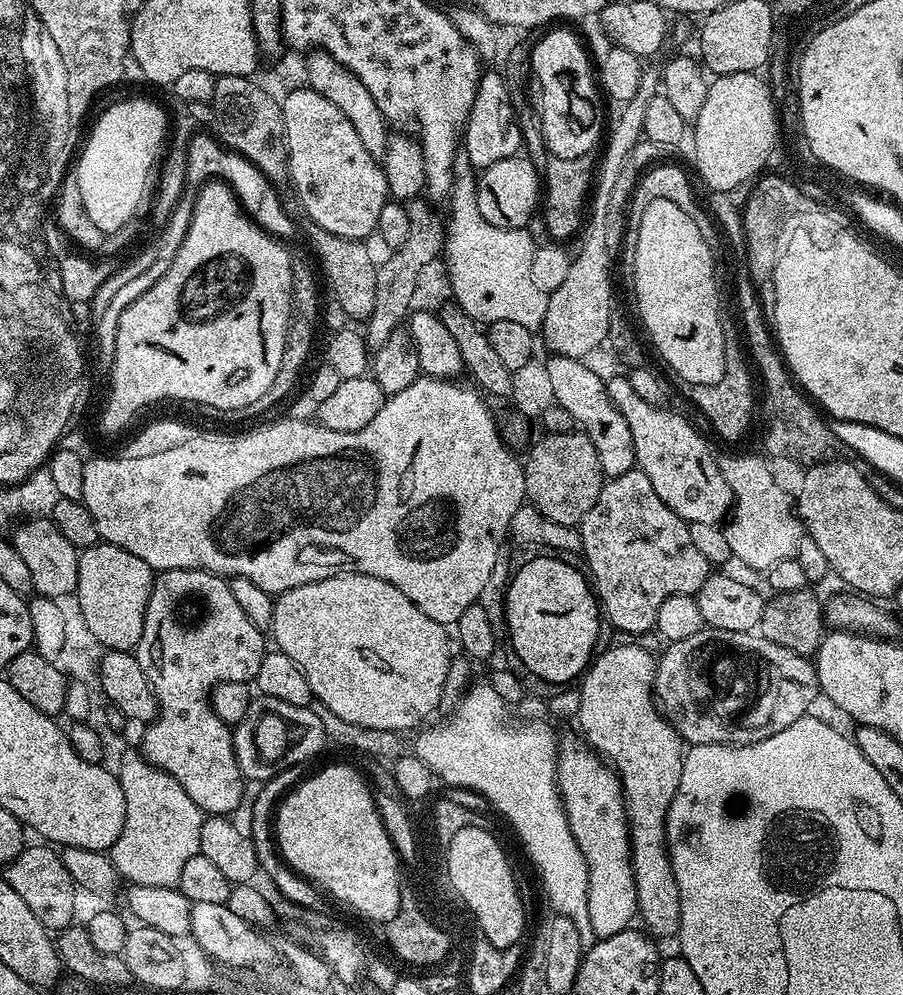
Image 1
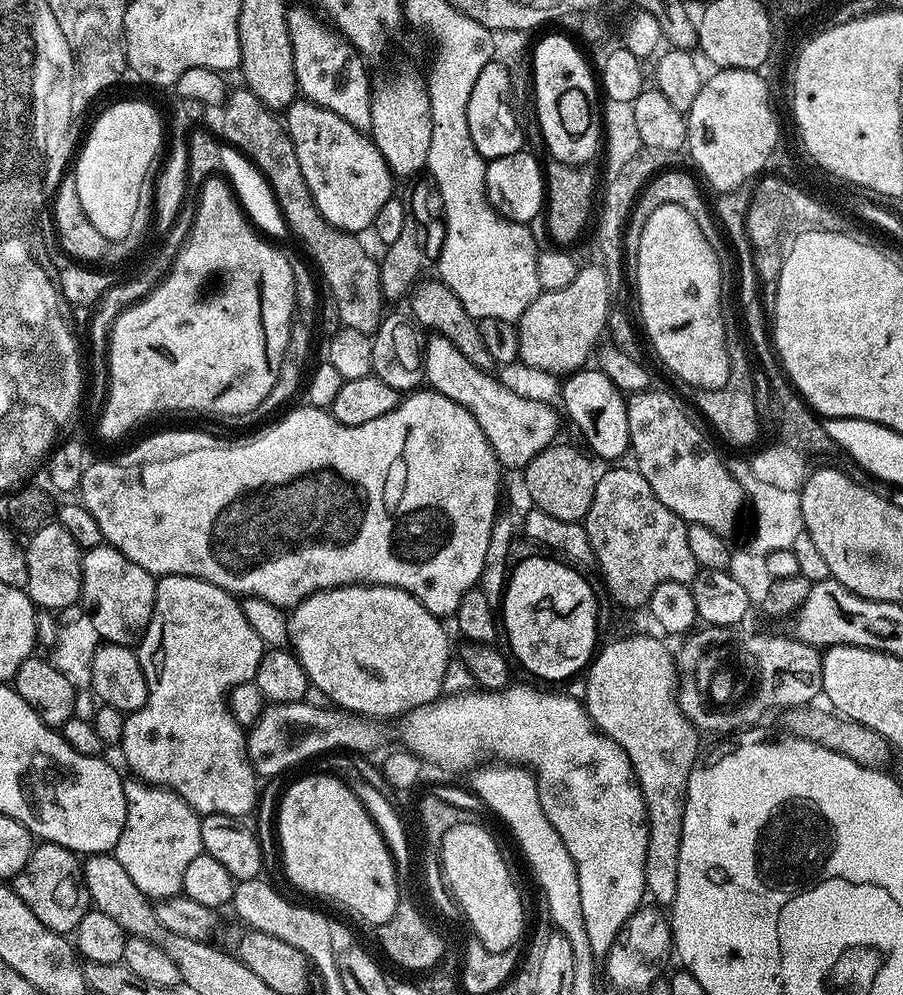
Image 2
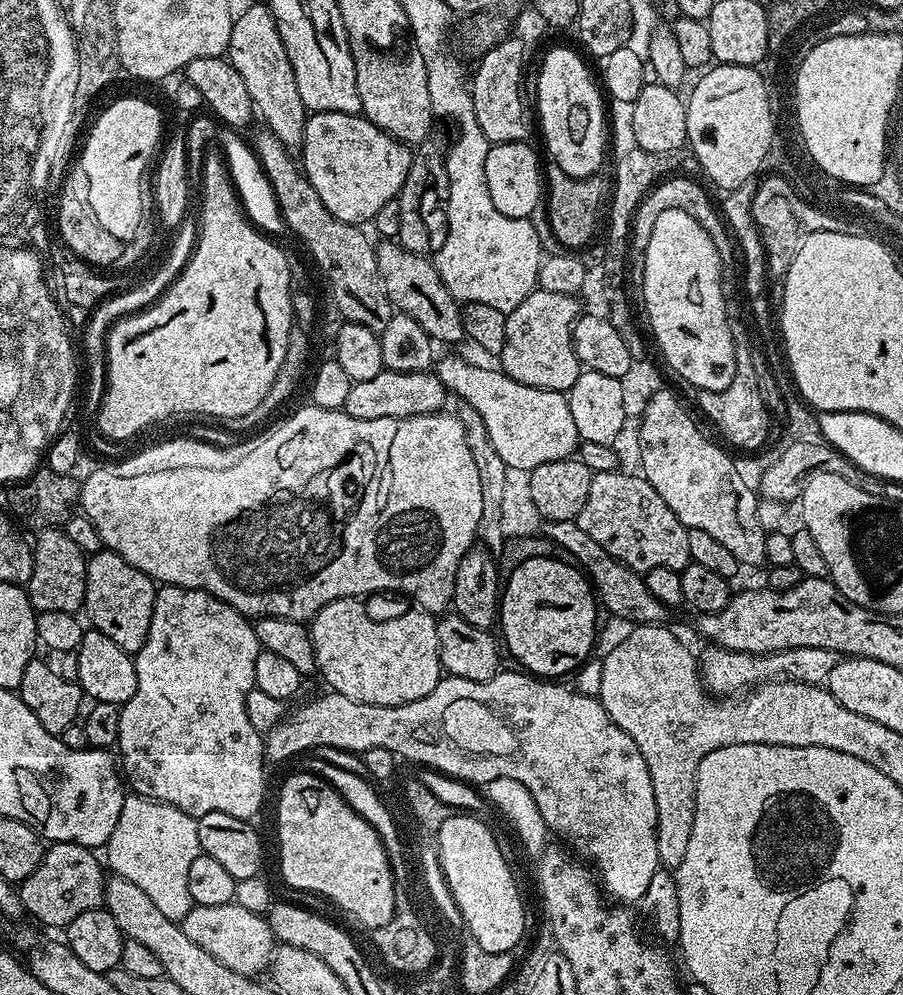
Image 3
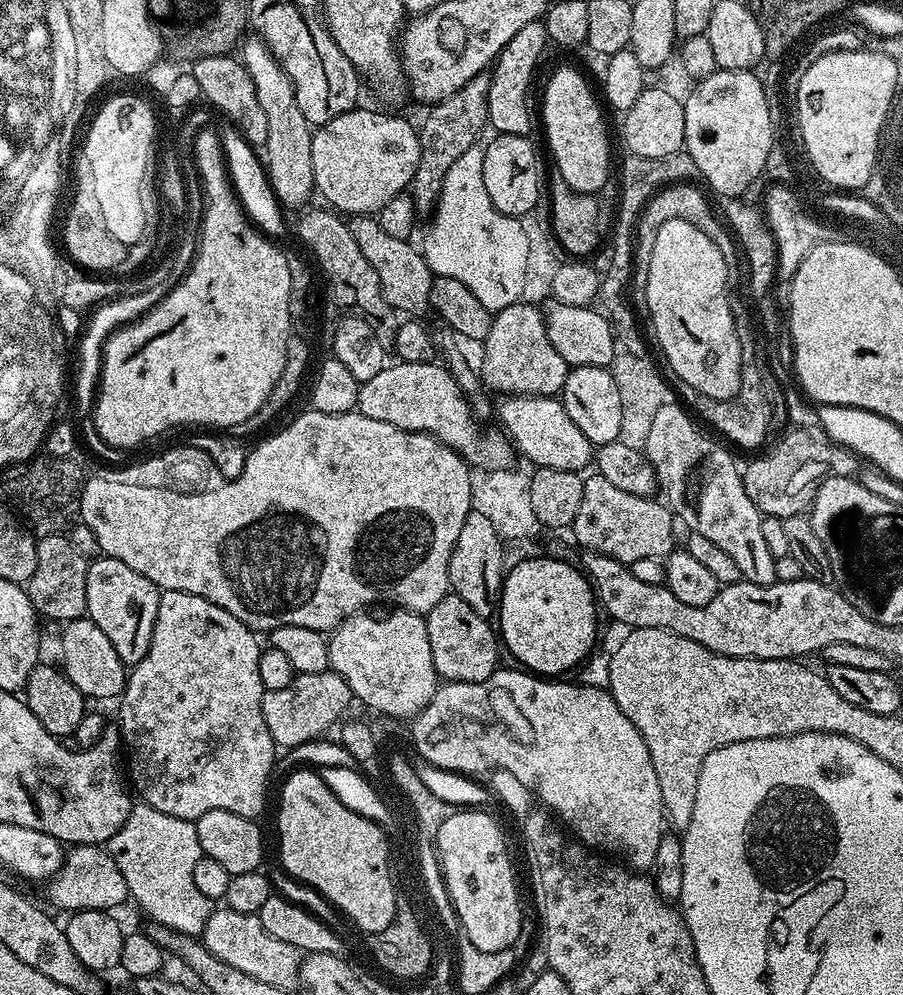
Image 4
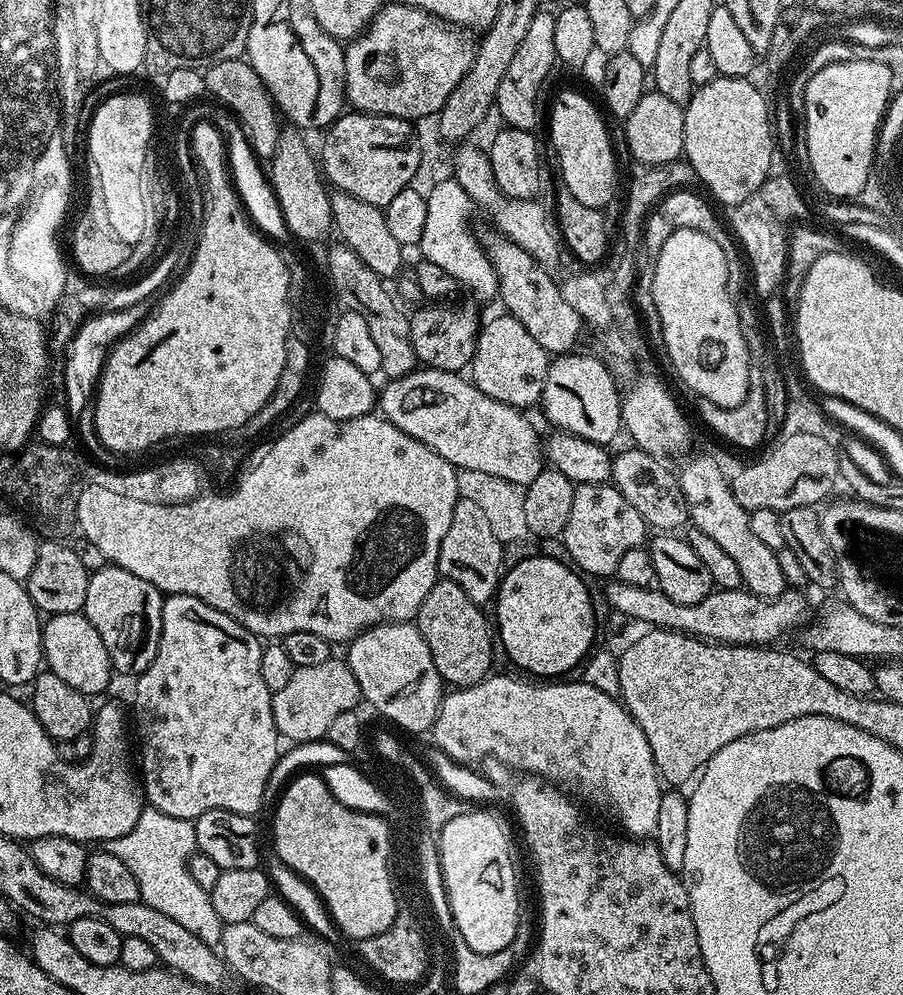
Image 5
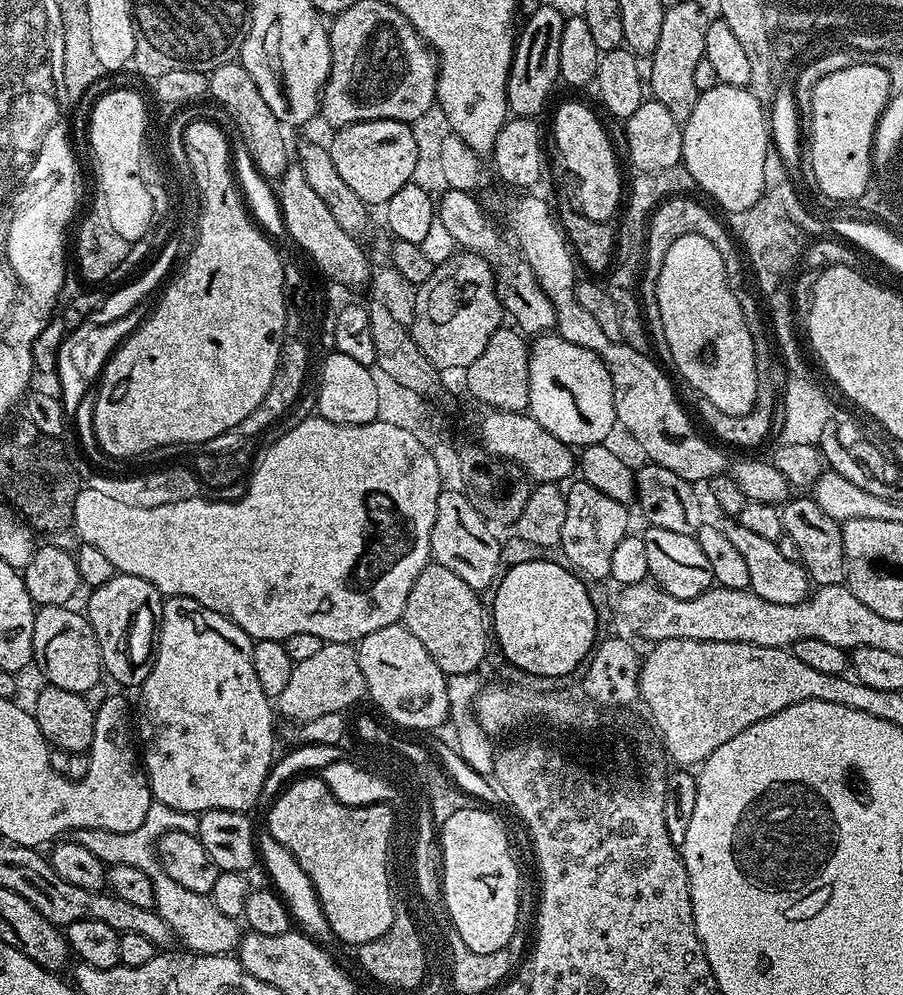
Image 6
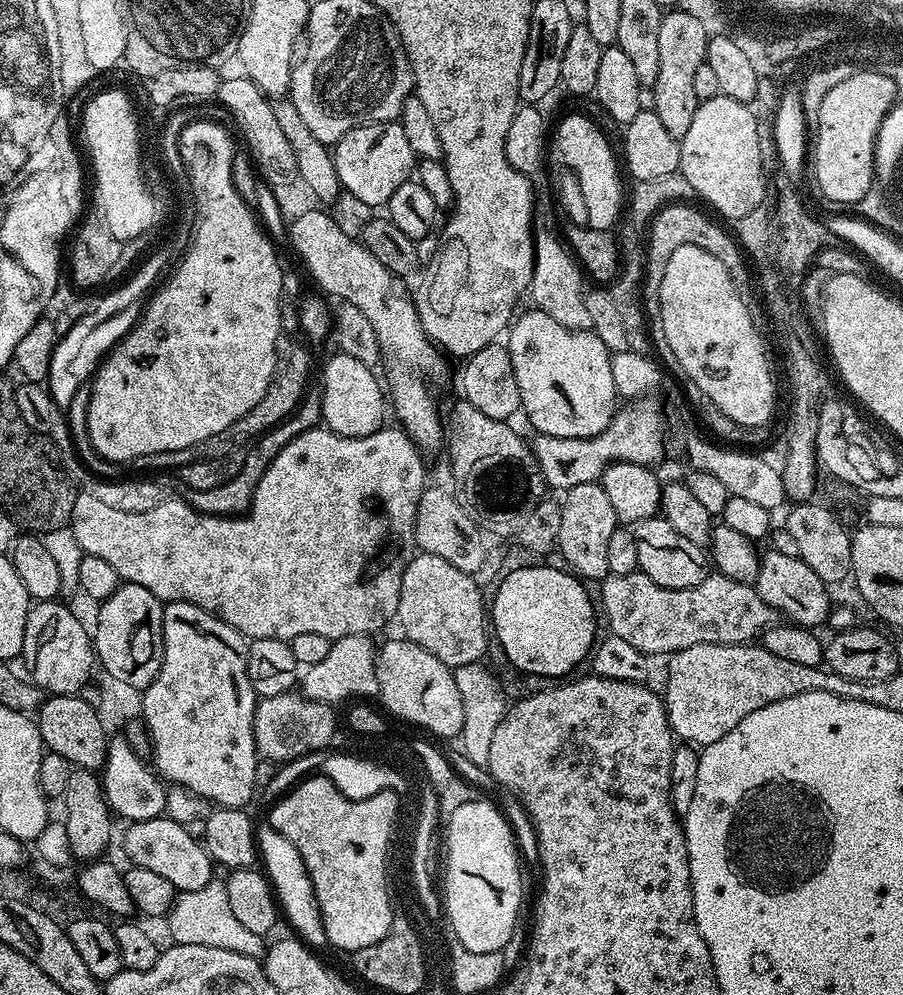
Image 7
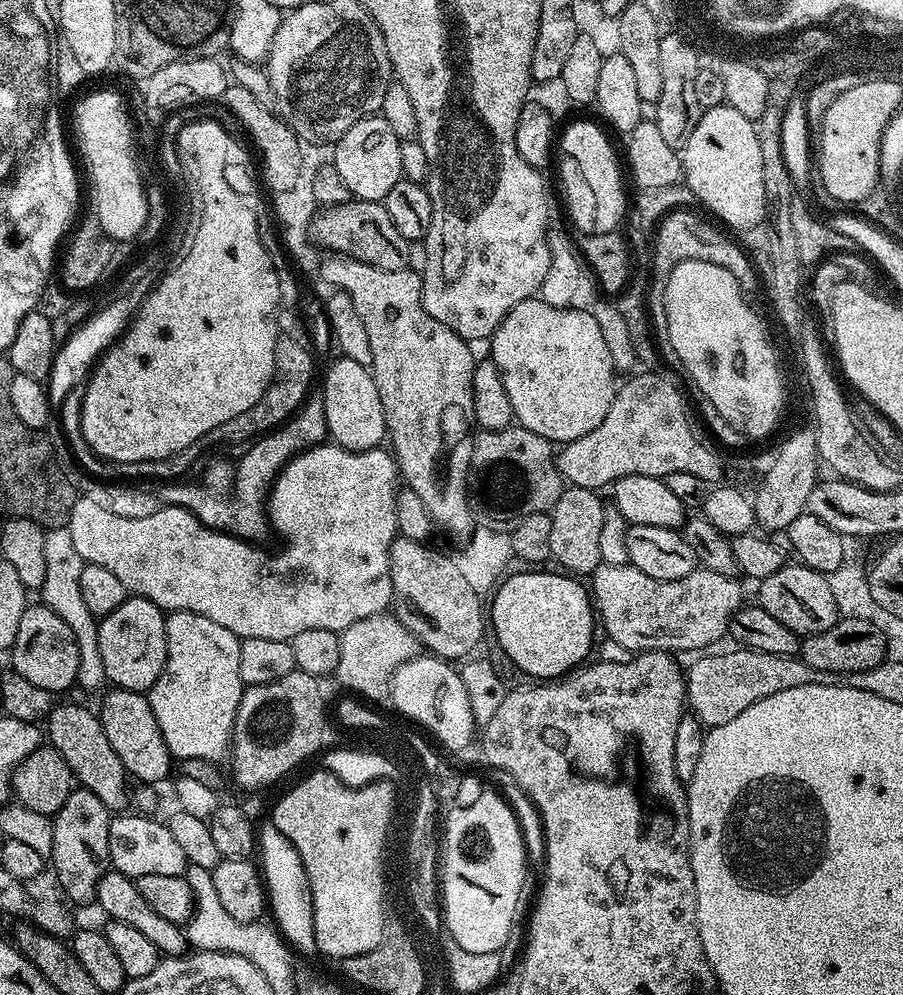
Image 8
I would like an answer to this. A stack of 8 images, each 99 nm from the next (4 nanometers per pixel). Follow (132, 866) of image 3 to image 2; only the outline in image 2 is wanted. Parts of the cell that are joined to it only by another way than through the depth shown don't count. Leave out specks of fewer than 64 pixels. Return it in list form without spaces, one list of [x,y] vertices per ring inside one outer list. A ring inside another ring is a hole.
[[[128,778],[124,782],[124,793],[126,794],[126,822],[122,826],[122,834],[116,843],[114,855],[118,858],[118,862],[122,862],[126,874],[130,874],[134,886],[138,886],[138,890],[142,890],[142,894],[146,894],[149,900],[159,902],[168,900],[171,896],[181,895],[182,873],[186,871],[186,866],[190,866],[193,858],[198,858],[202,850],[200,847],[201,817],[181,796],[171,792],[169,788],[153,788],[142,780]]]

